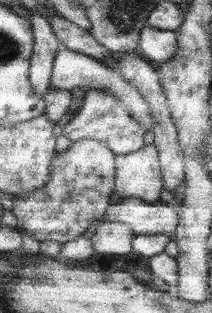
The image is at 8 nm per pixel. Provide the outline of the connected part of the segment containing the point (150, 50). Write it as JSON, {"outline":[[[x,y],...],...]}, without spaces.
{"outline":[[[145,25],[139,34],[136,50],[141,57],[158,65],[170,61],[175,56],[176,46],[178,46],[176,31],[161,31]]]}

